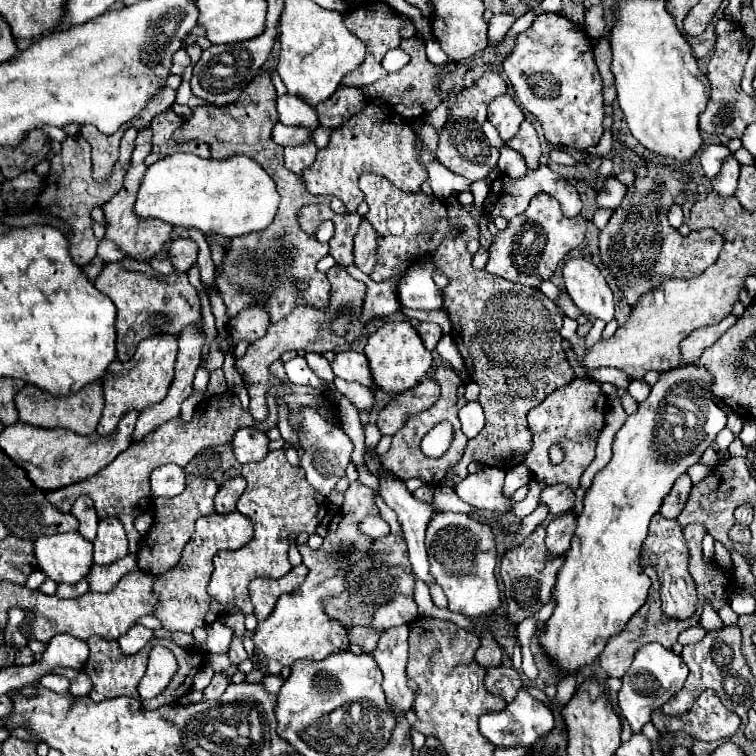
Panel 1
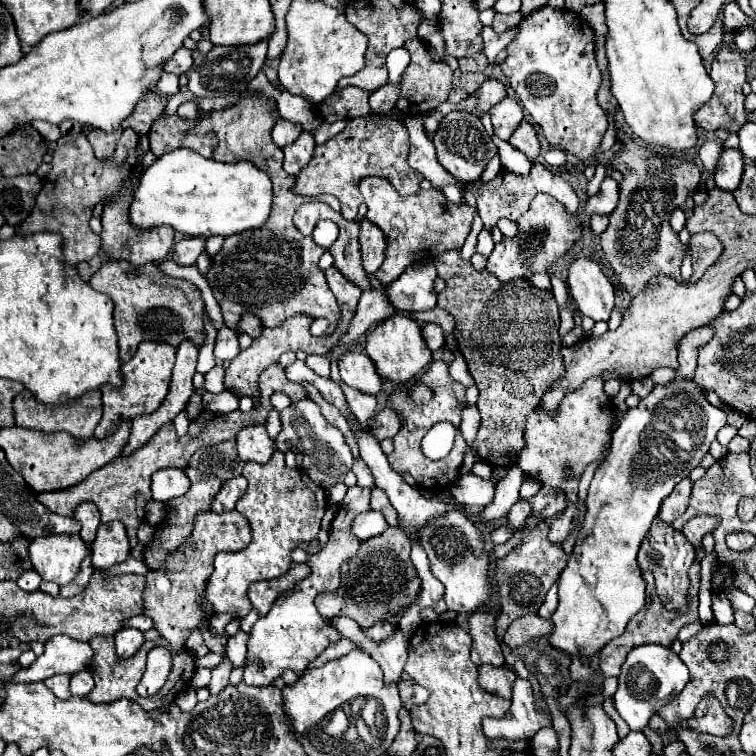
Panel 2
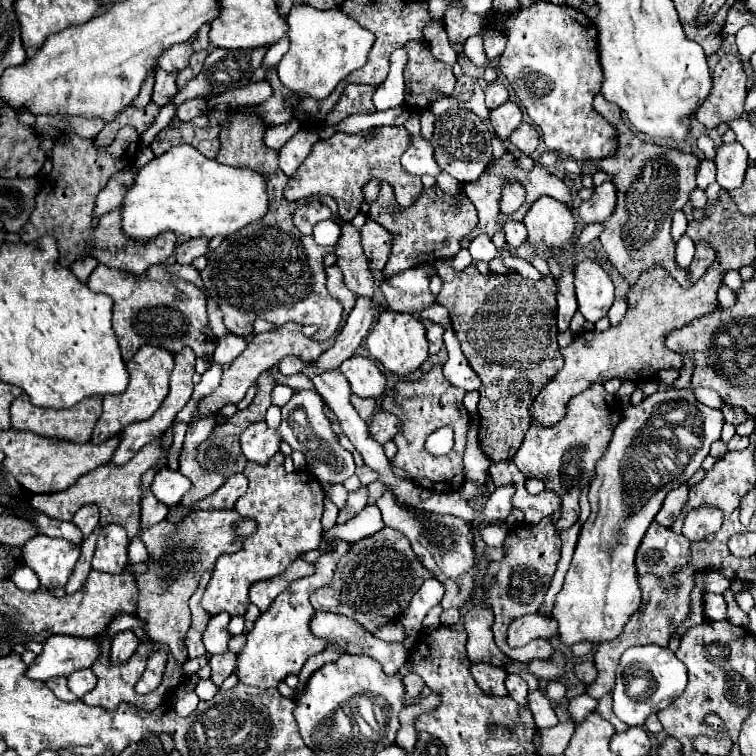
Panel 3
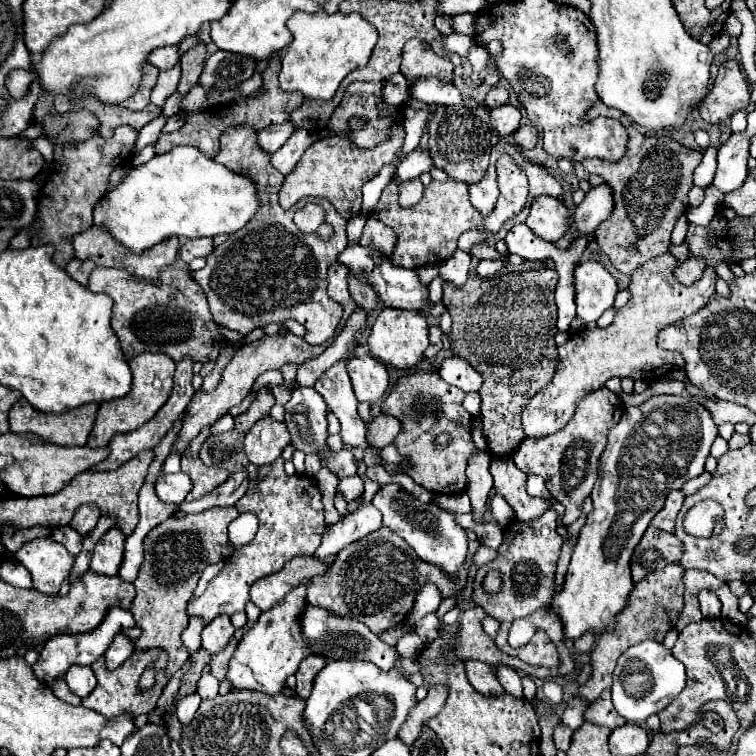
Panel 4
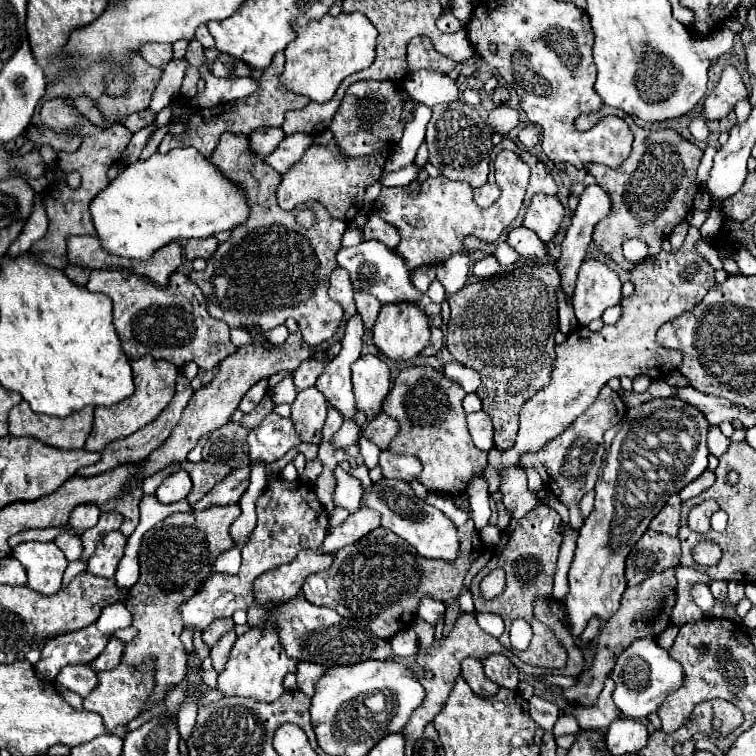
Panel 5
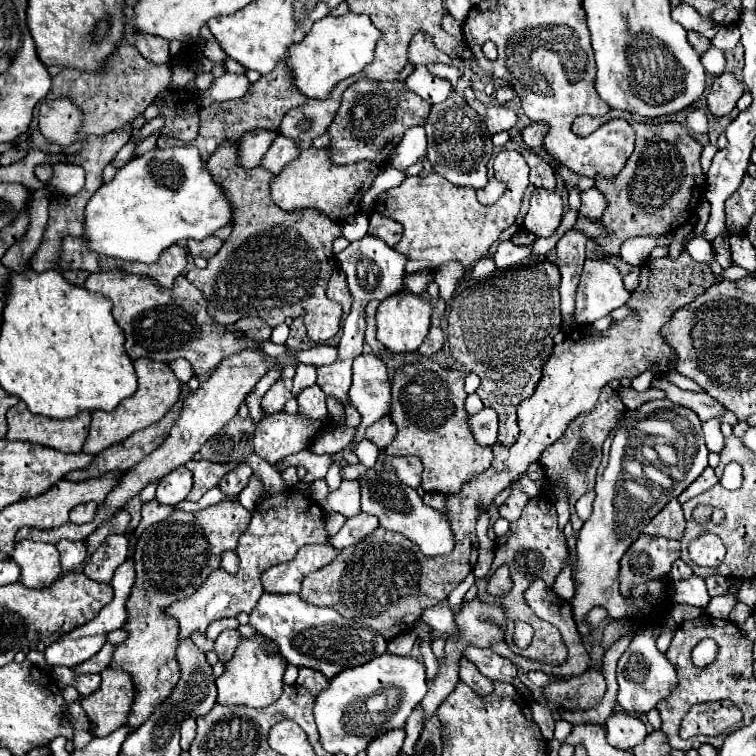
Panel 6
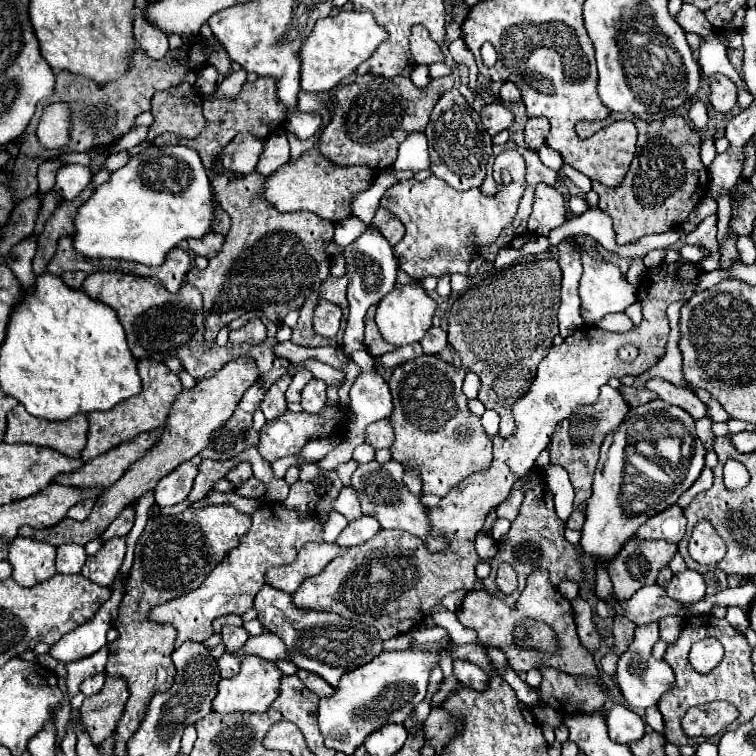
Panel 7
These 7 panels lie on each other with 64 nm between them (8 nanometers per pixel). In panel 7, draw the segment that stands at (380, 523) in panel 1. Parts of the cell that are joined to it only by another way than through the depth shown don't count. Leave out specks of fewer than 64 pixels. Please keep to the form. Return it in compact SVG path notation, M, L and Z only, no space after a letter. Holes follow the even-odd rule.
M362 516L362 518L350 522L350 524L342 530L342 534L338 536L336 544L344 546L344 548L346 548L346 546L356 546L356 544L362 544L362 542L374 538L374 536L378 534L378 530L380 530L380 524L378 524L376 518Z

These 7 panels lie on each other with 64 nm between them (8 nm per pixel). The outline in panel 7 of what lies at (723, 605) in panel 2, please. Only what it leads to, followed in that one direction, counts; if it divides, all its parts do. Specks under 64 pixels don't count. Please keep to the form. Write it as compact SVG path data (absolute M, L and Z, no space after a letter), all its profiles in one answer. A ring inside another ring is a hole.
M690 568L684 570L684 572L674 574L672 582L666 588L666 592L668 592L670 598L680 600L684 604L700 600L704 596L704 590L706 590L706 586L704 586L702 574L696 572L696 570L690 570Z

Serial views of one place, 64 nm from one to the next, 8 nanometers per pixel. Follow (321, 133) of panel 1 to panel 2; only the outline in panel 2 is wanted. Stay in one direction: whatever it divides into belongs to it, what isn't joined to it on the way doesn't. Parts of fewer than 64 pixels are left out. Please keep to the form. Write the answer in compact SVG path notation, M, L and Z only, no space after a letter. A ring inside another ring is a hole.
M338 120L338 122L332 122L332 124L322 122L322 124L314 130L314 140L316 140L316 144L324 144L324 142L330 140L334 134L342 132L348 124L350 124L350 120Z

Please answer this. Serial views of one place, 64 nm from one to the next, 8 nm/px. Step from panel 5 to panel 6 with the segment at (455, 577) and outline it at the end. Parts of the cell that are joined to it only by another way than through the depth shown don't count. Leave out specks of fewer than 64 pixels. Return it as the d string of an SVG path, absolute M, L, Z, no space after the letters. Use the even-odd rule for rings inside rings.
M686 252L676 260L660 258L644 262L640 284L628 302L638 318L628 316L604 332L598 332L592 326L566 332L566 340L560 346L554 346L552 356L544 364L536 392L518 406L518 440L512 446L496 442L492 446L492 466L480 476L468 480L458 494L446 496L446 510L442 514L452 524L454 534L454 550L448 556L424 556L406 536L378 528L360 544L344 548L326 568L308 574L302 582L300 598L314 606L336 608L344 618L362 618L362 622L378 630L384 640L392 640L400 632L412 630L422 616L422 608L446 600L446 596L472 572L478 558L476 520L482 510L488 510L502 490L528 472L528 466L558 440L570 420L596 406L602 386L614 378L632 380L646 370L652 370L654 374L664 372L672 352L660 334L662 326L678 308L690 304L712 284L714 274L706 272L706 264L694 262Z

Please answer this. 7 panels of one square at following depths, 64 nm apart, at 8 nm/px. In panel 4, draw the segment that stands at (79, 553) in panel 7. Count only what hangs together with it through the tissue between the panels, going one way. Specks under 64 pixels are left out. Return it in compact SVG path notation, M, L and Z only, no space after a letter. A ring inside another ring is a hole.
M62 526L62 528L54 528L52 532L52 540L56 540L58 544L62 544L70 554L78 554L80 552L80 546L82 546L82 536L72 530L70 526Z

